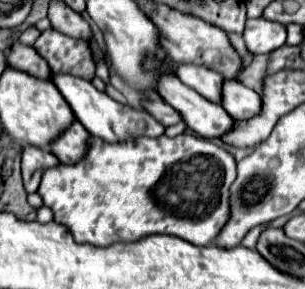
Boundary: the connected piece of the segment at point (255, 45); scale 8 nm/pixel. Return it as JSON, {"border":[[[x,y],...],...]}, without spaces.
{"border":[[[253,18],[253,20],[247,20],[243,40],[251,52],[267,54],[285,44],[287,30],[279,22],[271,22],[265,18]]]}

